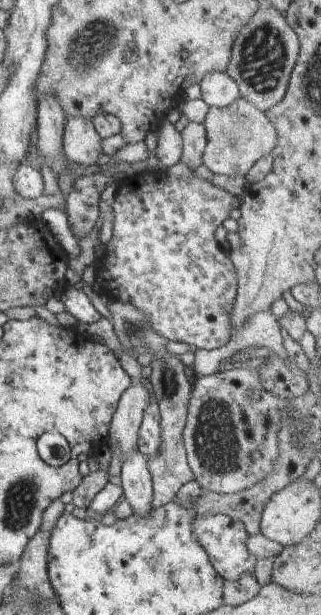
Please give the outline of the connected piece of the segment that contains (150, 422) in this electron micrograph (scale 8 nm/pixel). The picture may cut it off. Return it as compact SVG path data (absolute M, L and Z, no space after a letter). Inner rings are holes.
M152 392L150 393L150 397L152 397L152 399L145 409L144 417L141 421L137 449L144 455L154 456L160 452L161 413L159 403Z

